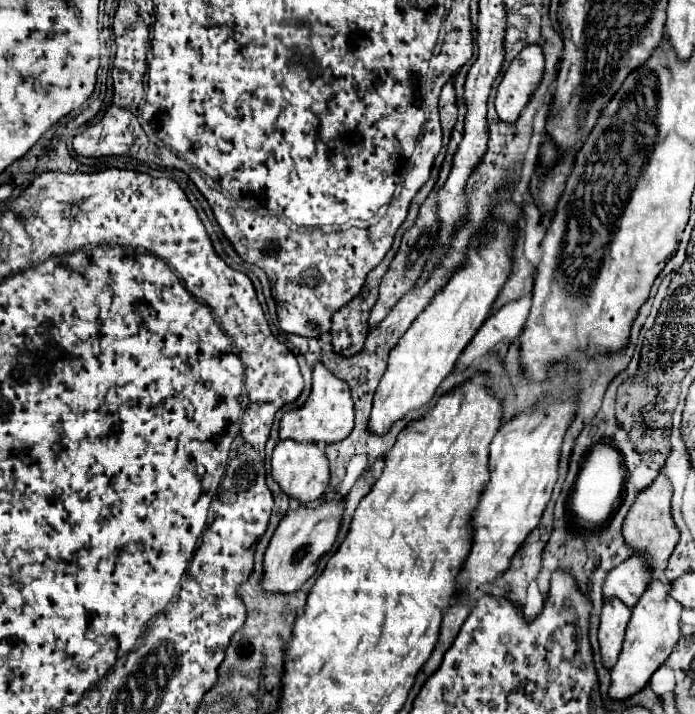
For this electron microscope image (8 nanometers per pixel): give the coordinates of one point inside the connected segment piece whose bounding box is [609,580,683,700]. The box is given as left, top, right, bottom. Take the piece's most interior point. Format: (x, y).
(653, 630)

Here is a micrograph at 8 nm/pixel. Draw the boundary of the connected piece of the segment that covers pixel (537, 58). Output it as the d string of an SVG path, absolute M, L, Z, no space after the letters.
M529 44L505 70L495 96L495 110L503 122L515 122L515 118L535 92L537 84L541 82L543 66L545 62L541 46Z

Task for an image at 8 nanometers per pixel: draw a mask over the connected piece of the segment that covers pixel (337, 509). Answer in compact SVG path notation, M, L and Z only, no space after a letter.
M325 498L317 506L299 504L295 510L287 510L265 552L263 590L279 594L299 590L303 582L317 570L319 560L331 550L333 542L337 540L343 512L345 498Z

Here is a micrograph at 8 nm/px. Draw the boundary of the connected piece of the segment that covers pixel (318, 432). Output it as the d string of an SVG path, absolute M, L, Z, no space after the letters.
M317 362L313 368L313 386L311 394L299 408L287 410L281 418L279 438L291 438L299 442L337 442L351 434L353 430L353 400L351 400L351 388L347 382L331 374L323 362Z

